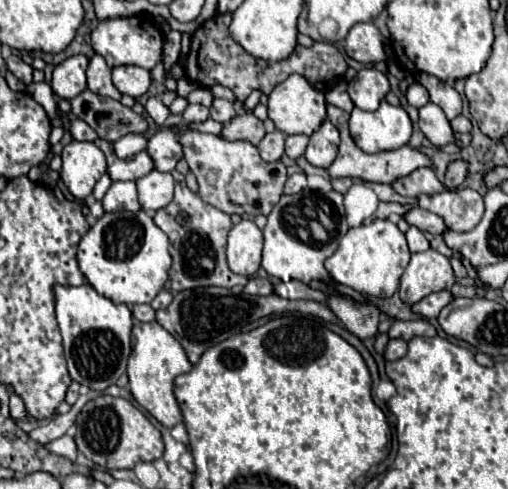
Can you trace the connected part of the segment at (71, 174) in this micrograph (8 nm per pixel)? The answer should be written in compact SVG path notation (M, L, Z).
M71 141L65 145L61 179L75 199L85 199L93 193L97 179L107 171L103 151L95 143Z

